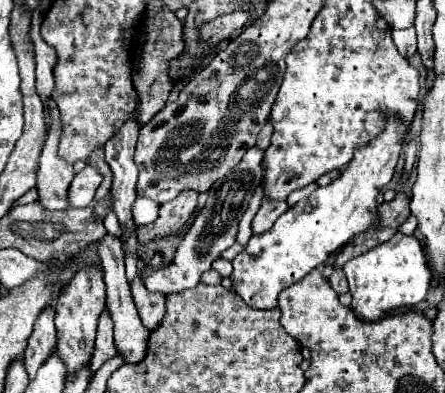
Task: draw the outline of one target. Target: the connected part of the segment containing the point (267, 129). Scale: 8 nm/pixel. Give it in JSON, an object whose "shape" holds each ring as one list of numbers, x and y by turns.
{"shape":[[267,121,265,127,261,129,259,137,257,137,257,147,259,147,259,149,265,151,265,149,269,147,269,143,271,143,271,133,273,133,273,125,271,125,271,121]]}

